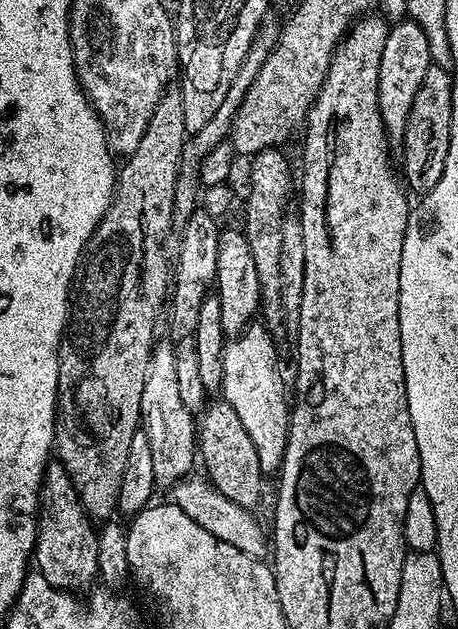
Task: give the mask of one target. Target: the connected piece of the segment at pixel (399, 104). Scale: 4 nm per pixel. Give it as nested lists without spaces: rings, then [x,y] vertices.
[[[399,19],[394,22],[387,30],[385,47],[381,51],[381,71],[377,77],[379,87],[379,110],[383,116],[383,125],[387,128],[387,136],[392,142],[402,142],[405,135],[405,123],[409,111],[413,107],[413,99],[417,99],[417,91],[421,83],[425,80],[425,71],[433,64],[429,55],[429,39],[425,39],[425,31],[416,21],[410,19]]]

